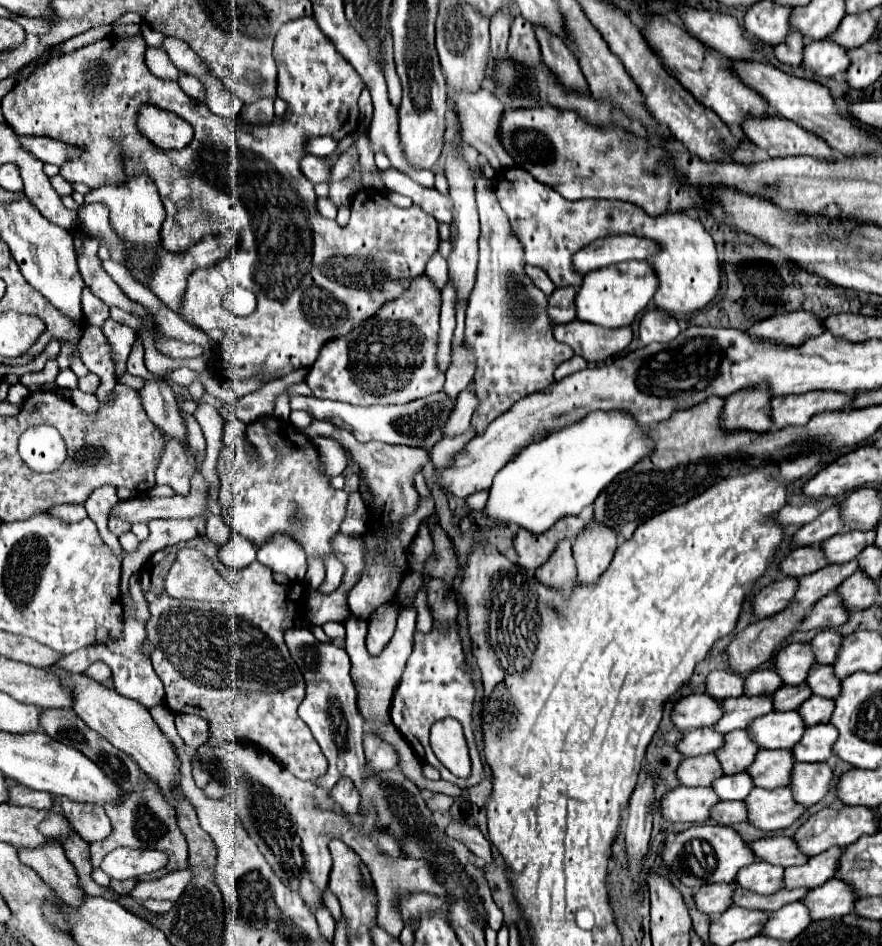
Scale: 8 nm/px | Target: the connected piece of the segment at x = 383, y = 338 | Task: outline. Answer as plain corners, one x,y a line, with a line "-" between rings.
426,275
416,277
410,283
410,289
400,299
386,303
372,319
350,331
350,335
332,339
322,347
320,357
306,377
312,395
318,399
344,401
350,405
402,405
438,393
444,385
444,375
436,367
438,315
440,293

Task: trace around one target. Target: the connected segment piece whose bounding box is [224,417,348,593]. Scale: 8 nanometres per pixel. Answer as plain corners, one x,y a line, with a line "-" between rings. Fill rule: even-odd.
264,417
246,427
246,439
258,455
232,455
232,459
228,459
232,465
236,465
238,473
234,481
232,515
224,517
224,521
232,529
238,529
242,535
246,535
254,545
268,541
278,531
290,533
298,539
308,555
324,557
326,579
318,591
336,591
342,583
344,565
334,555
330,541
344,519
348,495
330,487
330,479
318,471
320,459
316,445
306,435
296,433
290,423
282,423
276,417

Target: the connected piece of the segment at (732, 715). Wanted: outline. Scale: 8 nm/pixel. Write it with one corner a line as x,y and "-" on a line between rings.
766,695
760,697
738,697
738,699
722,699
722,719
714,725
716,731
730,733
734,729
746,729
748,723
756,717
762,717
772,711
772,699

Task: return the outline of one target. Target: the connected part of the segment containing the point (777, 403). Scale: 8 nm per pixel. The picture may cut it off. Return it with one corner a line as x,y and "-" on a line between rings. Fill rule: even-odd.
808,391
802,395
778,395
772,399
772,417
778,429
786,425
806,425
812,415
822,411
846,409
852,395
838,391

